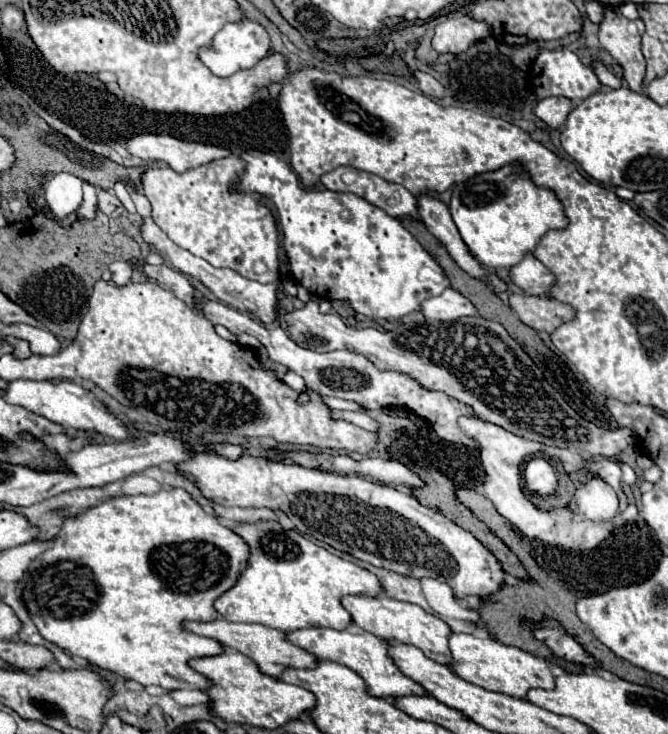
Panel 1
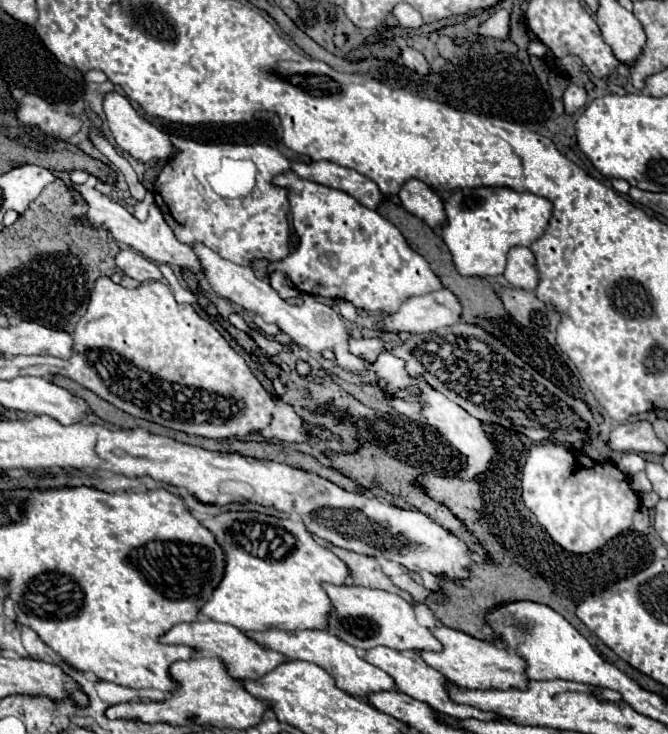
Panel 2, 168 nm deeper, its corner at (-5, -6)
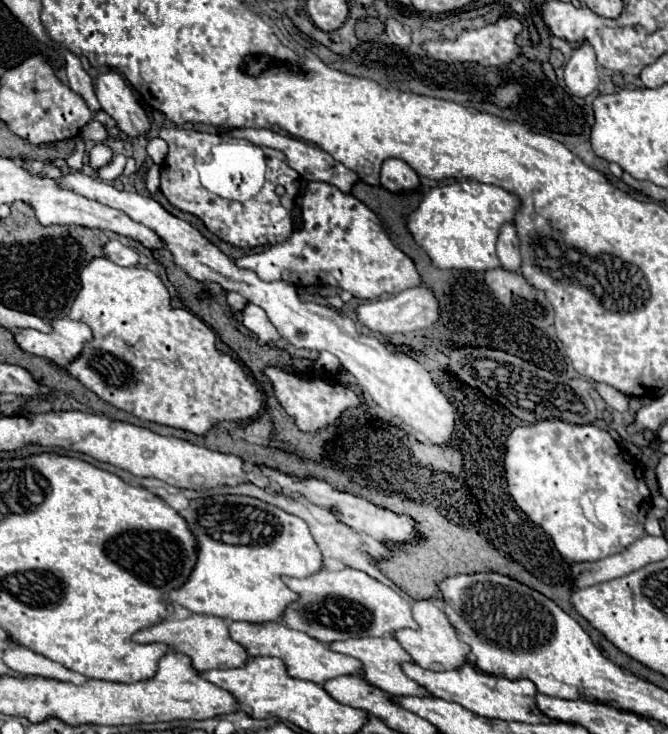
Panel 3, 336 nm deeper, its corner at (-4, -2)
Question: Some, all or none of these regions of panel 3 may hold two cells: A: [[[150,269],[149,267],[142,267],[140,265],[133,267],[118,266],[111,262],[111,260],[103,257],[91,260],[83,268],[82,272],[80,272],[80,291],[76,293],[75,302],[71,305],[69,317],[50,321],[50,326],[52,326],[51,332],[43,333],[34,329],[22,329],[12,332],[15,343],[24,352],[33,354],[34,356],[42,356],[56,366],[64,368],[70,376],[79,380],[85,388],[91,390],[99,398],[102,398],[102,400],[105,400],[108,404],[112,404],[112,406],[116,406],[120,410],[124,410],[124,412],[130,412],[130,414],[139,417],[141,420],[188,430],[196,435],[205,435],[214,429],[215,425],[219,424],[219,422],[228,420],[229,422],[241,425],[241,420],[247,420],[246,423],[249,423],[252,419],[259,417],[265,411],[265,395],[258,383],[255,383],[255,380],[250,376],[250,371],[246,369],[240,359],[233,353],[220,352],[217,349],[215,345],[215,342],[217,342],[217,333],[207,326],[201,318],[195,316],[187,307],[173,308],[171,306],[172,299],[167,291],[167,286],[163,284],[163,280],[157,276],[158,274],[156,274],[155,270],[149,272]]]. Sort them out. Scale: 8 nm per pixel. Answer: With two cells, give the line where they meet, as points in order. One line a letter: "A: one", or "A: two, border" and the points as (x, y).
A: two, border (68, 317), (82, 321), (91, 330), (91, 336), (82, 346), (81, 351), (63, 367)

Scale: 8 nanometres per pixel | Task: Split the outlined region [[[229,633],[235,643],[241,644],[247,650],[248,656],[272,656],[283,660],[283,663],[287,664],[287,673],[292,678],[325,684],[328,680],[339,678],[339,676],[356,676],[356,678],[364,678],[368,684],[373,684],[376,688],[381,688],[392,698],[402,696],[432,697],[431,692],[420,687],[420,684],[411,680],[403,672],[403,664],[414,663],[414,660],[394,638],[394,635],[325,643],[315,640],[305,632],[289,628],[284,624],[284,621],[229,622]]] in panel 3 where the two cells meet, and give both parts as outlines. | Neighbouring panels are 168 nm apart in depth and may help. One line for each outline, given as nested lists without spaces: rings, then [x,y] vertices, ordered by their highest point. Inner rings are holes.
[[[284,621],[249,623],[229,622],[229,633],[235,643],[241,644],[250,657],[272,656],[283,660],[287,664],[287,673],[292,678],[311,680],[317,684],[325,684],[328,680],[339,678],[339,676],[356,676],[364,678],[363,663],[351,656],[332,651],[329,643],[315,640],[305,632],[293,630],[284,624]]]
[[[394,635],[335,641],[330,642],[329,646],[332,651],[360,660],[360,663],[363,663],[364,680],[367,680],[368,684],[373,684],[376,688],[381,688],[383,692],[387,692],[392,698],[402,696],[432,697],[431,692],[426,691],[424,687],[420,687],[420,684],[417,684],[415,680],[411,680],[403,672],[403,664],[414,663],[414,660],[394,638]]]

